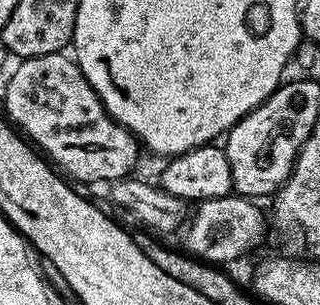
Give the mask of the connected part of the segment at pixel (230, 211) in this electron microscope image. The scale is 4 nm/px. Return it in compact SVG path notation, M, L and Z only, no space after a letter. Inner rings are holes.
M231 193L226 198L207 198L196 203L187 223L184 249L210 263L225 264L244 256L265 238L267 214L260 210L254 199Z

